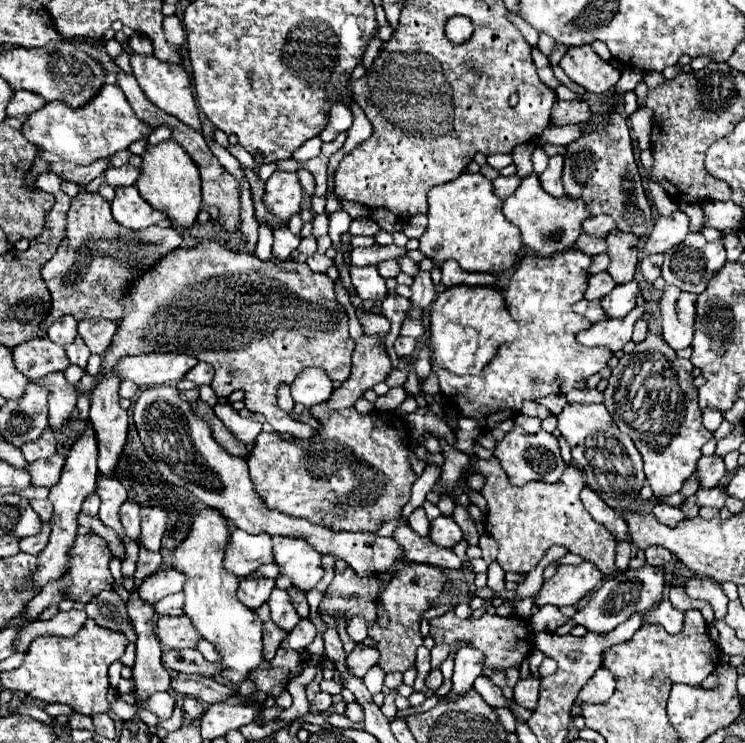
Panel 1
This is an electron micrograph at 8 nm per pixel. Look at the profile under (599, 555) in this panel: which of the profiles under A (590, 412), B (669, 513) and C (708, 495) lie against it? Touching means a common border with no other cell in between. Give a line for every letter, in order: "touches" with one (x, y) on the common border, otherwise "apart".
A: touches (583, 474)
B: apart
C: apart

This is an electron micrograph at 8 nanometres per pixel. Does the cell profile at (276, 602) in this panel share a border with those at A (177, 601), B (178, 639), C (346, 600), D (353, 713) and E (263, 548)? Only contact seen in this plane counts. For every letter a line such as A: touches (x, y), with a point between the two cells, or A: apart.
A: apart
B: apart
C: apart
D: apart
E: apart

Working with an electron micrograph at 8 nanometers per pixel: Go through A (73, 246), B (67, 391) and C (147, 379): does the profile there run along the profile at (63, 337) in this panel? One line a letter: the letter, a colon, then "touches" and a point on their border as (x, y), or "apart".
A: touches (61, 317)
B: apart
C: apart

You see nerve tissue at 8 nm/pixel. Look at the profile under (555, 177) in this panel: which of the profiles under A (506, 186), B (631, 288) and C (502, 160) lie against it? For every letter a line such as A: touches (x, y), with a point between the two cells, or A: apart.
A: apart
B: apart
C: apart

